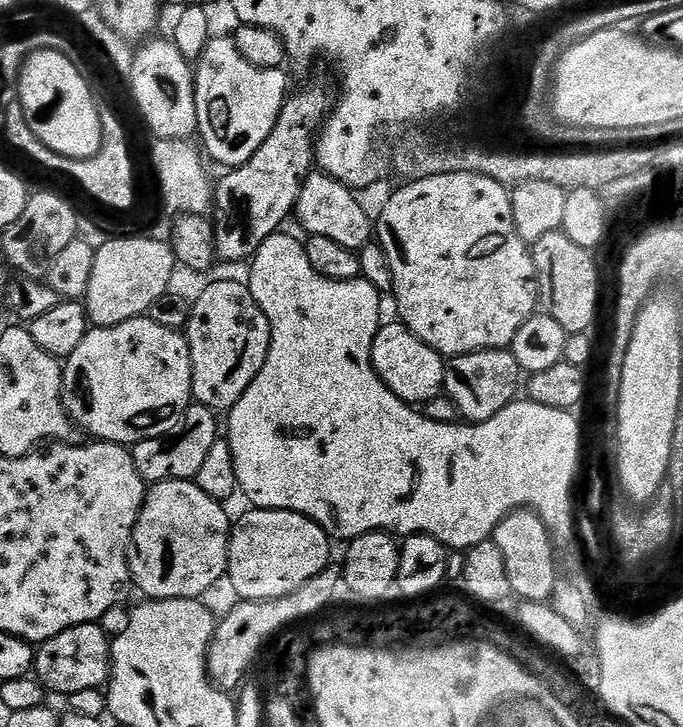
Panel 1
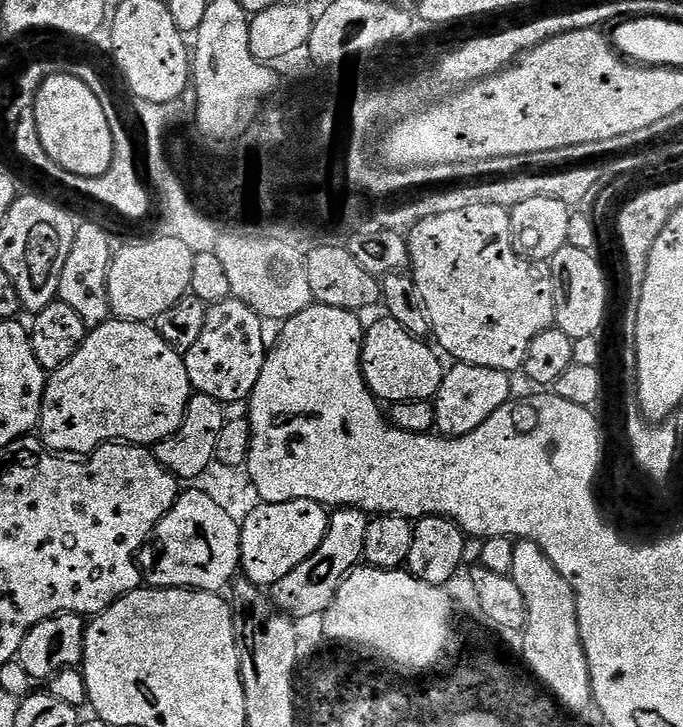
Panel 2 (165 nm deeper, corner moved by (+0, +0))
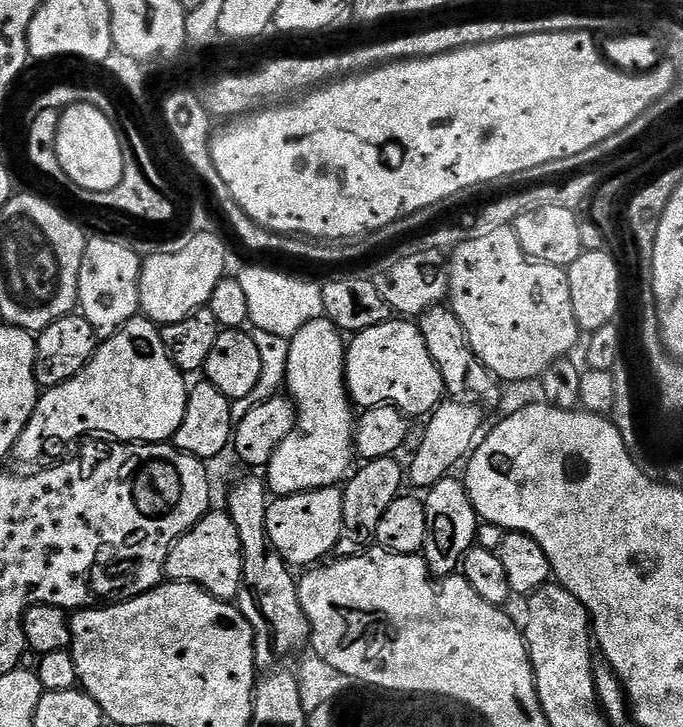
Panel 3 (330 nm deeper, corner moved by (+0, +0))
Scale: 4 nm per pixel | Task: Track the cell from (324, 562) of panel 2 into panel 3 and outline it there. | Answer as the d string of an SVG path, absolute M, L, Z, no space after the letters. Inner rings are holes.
M390 456L370 460L361 463L347 477L346 483L342 488L344 494L342 498L342 534L340 535L340 540L336 543L335 555L337 557L359 556L361 552L366 552L369 548L373 547L376 531L378 530L378 522L382 522L382 514L386 514L390 502L394 502L396 497L401 495L402 488L400 488L400 483L403 485L406 480L405 465L403 463L400 465L398 461L399 459Z

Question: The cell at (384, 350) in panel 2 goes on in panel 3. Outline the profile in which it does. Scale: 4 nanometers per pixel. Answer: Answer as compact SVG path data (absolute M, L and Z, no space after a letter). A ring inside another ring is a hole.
M390 318L378 326L370 326L370 330L355 333L346 344L344 380L348 383L348 395L357 409L392 404L409 418L427 417L446 396L442 374L427 350L426 342L420 333L420 325L408 318Z

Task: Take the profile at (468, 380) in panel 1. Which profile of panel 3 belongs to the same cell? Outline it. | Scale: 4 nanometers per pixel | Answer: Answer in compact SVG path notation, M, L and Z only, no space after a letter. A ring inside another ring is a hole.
M445 399L427 417L428 425L424 428L424 437L412 456L412 465L406 468L406 480L416 488L427 490L437 484L444 476L453 471L456 463L463 461L477 443L480 432L481 409L468 400Z

